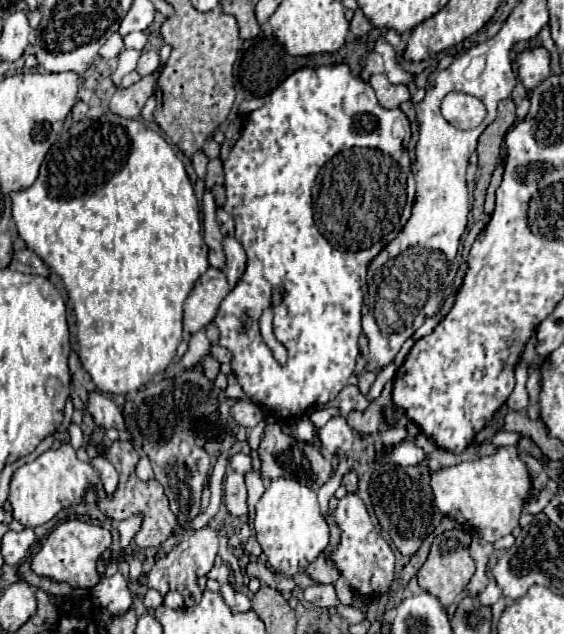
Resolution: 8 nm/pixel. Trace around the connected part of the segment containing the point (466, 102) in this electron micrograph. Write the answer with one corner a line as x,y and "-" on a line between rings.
452,91
442,100
444,119
458,129
474,129
486,116
484,104
472,95

